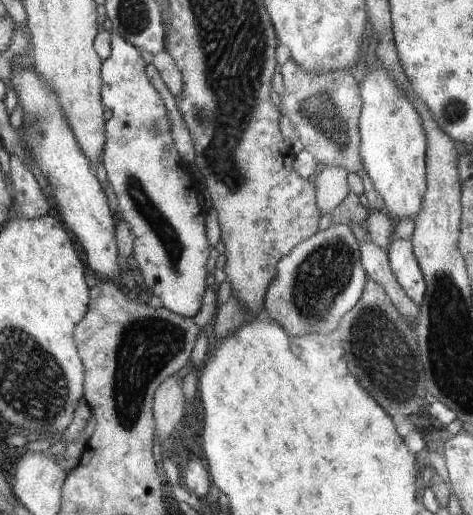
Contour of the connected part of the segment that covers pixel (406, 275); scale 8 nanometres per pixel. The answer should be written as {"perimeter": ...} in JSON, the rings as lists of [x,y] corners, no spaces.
{"perimeter":[[[394,238],[387,252],[395,279],[407,297],[415,305],[421,305],[426,294],[426,281],[414,256],[412,240]]]}

